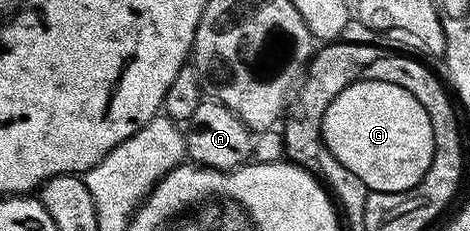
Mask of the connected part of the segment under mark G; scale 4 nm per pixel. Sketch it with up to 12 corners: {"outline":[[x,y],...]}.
{"outline":[[362,78],[320,114],[321,145],[369,191],[416,188],[426,108]]}

